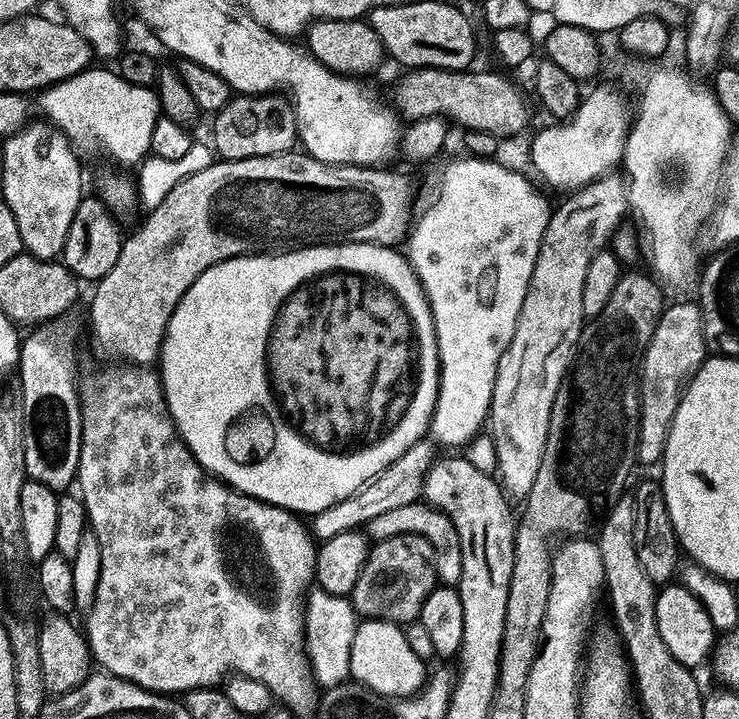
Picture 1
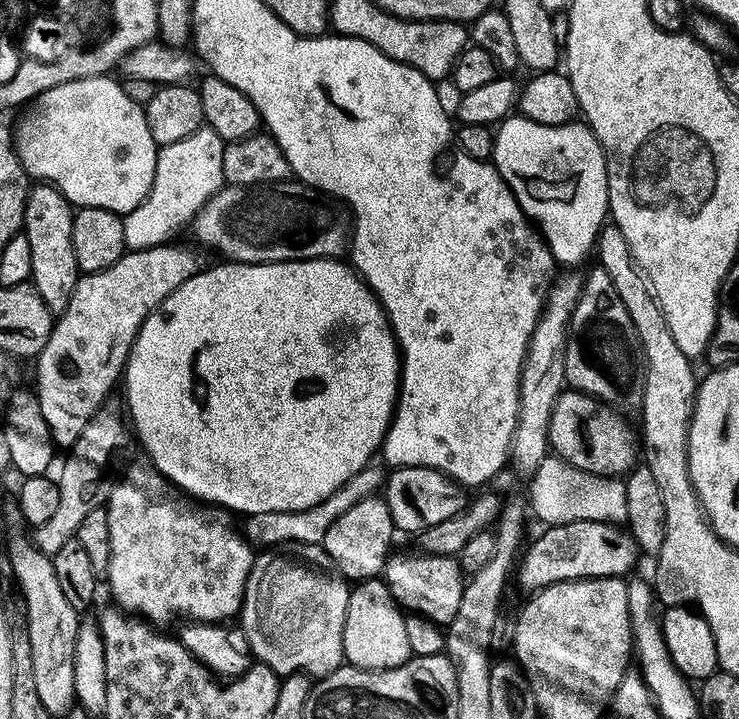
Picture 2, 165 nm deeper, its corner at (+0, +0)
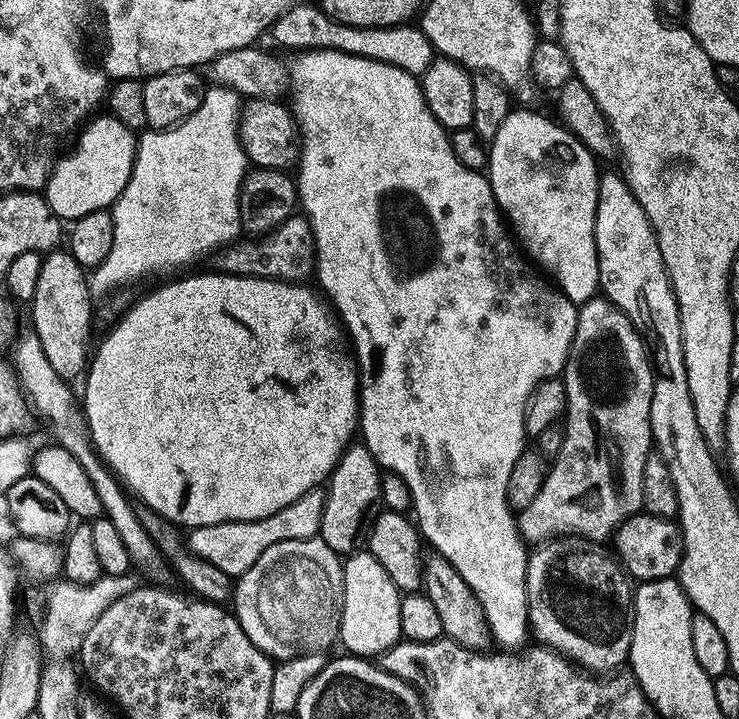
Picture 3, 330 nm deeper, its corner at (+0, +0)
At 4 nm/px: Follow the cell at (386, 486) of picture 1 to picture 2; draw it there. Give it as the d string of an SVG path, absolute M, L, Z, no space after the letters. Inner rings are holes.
M375 466L366 467L358 474L354 474L354 478L350 478L342 486L338 486L338 490L334 490L334 494L330 494L325 500L310 506L306 510L251 513L245 519L248 521L242 524L243 535L253 545L259 546L261 544L259 547L264 550L293 544L323 545L326 530L330 530L330 526L334 526L334 522L338 522L338 518L342 518L342 514L346 514L346 510L350 510L350 506L358 506L358 502L362 502L366 497L377 495L383 489L385 483L385 469L375 468Z

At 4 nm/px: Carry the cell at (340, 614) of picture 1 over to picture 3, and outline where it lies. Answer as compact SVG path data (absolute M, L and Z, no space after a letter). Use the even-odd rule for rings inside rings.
M319 535L270 546L261 554L258 562L250 566L250 570L240 575L235 584L236 621L246 638L250 638L250 642L254 642L254 646L273 661L293 660L296 656L311 652L327 653L328 647L337 643L340 635L340 599L344 596L342 560Z

